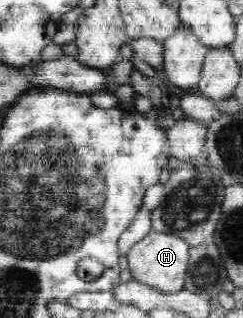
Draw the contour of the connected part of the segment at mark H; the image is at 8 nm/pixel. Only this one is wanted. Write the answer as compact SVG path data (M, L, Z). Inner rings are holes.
M151 231L135 243L128 254L129 270L133 280L147 284L163 293L177 292L185 289L186 273L191 246L179 236Z

